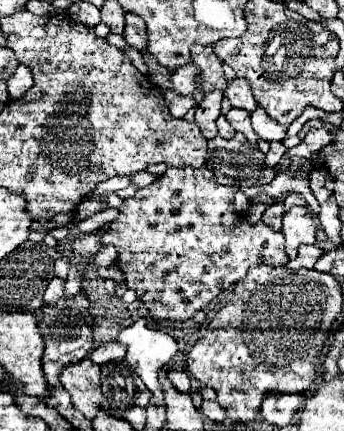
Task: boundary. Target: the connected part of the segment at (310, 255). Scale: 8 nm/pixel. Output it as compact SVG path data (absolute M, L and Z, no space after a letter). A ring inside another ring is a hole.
M303 244L303 246L299 248L299 252L297 252L295 262L297 262L297 266L301 266L301 268L313 268L321 254L323 254L323 250L317 248L315 244L311 244L311 246Z

